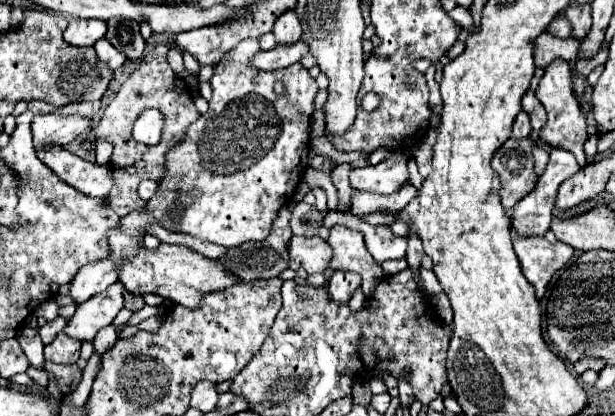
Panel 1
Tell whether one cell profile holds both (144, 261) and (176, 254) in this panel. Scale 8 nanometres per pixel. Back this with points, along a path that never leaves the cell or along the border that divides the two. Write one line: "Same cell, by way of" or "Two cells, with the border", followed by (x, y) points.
Same cell, by way of (158, 261)

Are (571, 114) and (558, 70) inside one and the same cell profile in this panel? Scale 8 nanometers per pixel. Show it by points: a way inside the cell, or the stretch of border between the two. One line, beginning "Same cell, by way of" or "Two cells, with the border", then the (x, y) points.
Same cell, by way of (562, 92)

